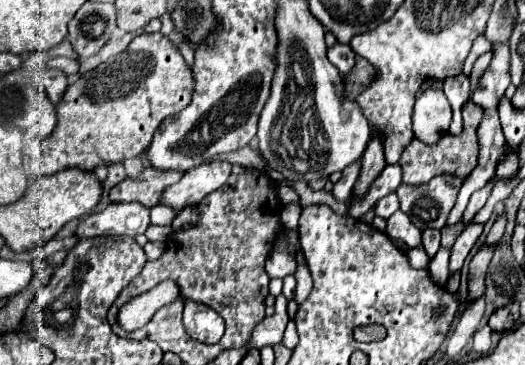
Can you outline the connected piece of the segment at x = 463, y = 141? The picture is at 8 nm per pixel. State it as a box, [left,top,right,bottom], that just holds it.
[400,102,482,184]

